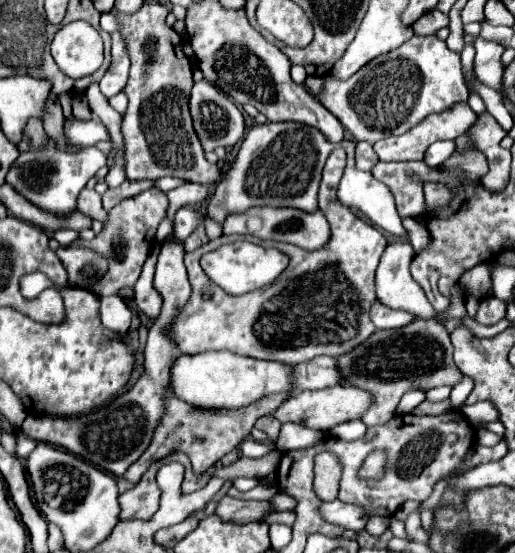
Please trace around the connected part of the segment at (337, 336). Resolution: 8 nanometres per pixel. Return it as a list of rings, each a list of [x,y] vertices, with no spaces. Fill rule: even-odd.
[[[334,150],[324,166],[318,194],[318,206],[332,228],[332,238],[322,250],[306,252],[294,244],[246,236],[246,240],[274,246],[290,256],[290,266],[270,286],[242,296],[230,296],[202,272],[198,264],[200,256],[226,242],[238,240],[238,236],[220,236],[184,256],[192,296],[166,328],[178,352],[200,354],[206,350],[228,350],[258,360],[298,364],[320,354],[336,358],[374,334],[376,328],[368,318],[368,308],[376,300],[374,272],[388,242],[376,228],[354,216],[346,206],[340,206],[336,189],[344,168],[345,151]]]

